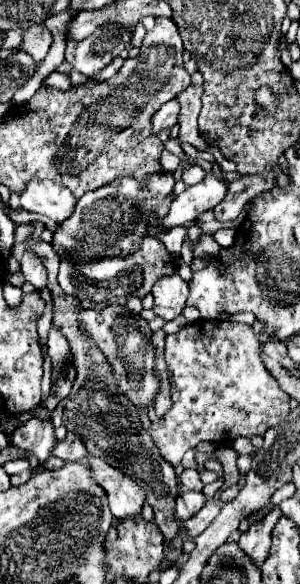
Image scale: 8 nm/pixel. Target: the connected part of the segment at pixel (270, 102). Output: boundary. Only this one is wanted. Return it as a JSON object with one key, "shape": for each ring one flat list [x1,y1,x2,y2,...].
{"shape":[[264,88,264,90,258,90,256,92,256,100,264,106,264,110,274,110,276,108,276,98,274,98,274,94,272,94,272,90,268,90,268,88]]}

